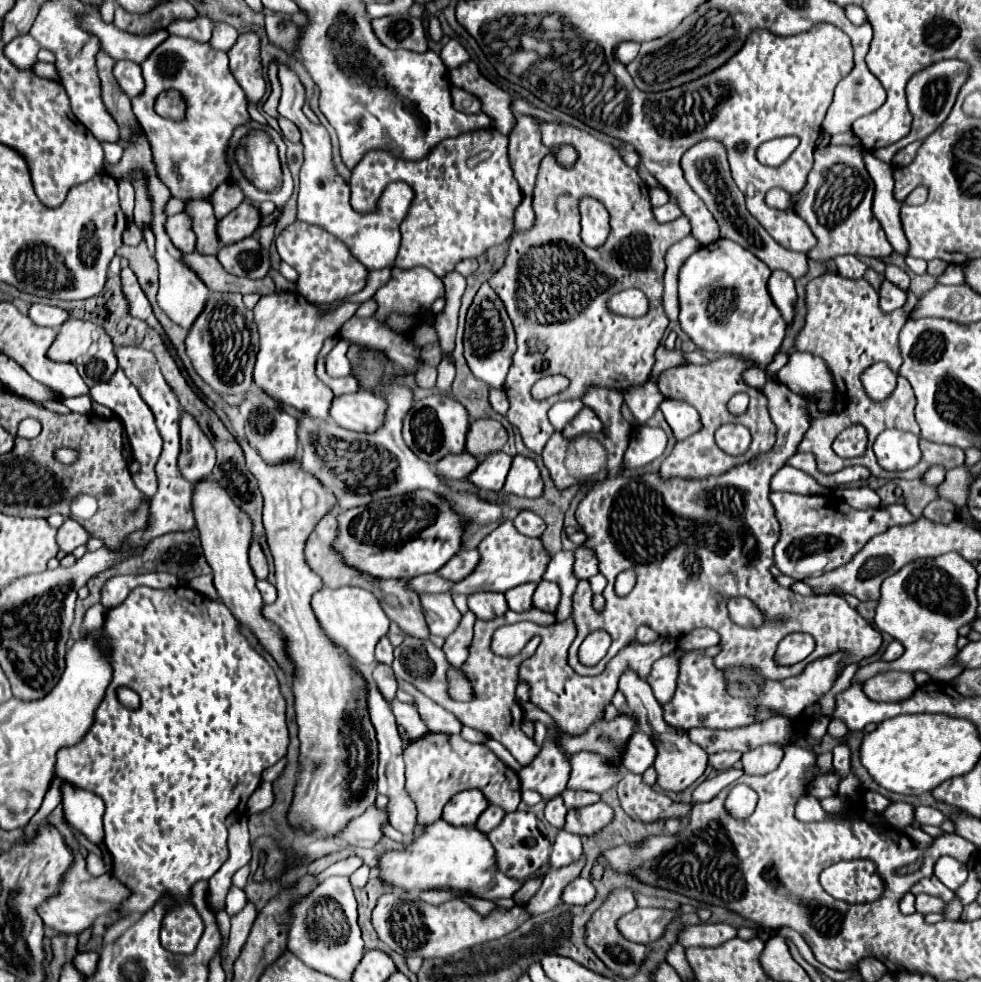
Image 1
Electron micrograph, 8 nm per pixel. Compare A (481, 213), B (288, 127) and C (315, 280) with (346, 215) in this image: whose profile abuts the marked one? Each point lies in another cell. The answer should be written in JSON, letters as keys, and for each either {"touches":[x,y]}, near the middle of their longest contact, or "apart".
{"A":{"touches":[375,206]},"B":{"touches":[295,124]},"C":{"touches":[339,239]}}

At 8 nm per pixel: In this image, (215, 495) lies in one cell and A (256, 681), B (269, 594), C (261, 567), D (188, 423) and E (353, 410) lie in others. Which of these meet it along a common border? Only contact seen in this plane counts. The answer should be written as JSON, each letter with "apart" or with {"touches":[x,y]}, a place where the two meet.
{"A":{"touches":[230,611]},"B":{"touches":[259,592]},"C":{"touches":[249,562]},"D":{"touches":[202,480]},"E":"apart"}

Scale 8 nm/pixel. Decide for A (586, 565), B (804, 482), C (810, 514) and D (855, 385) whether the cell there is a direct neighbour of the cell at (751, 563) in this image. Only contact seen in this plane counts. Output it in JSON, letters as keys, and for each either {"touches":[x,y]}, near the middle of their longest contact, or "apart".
{"A":{"touches":[595,555]},"B":{"touches":[773,475]},"C":{"touches":[779,526]},"D":{"touches":[803,436]}}

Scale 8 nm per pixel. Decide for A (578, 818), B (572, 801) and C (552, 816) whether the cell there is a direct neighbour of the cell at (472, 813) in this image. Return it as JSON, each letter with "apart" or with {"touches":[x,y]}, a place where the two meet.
{"A":"apart","B":"apart","C":"apart"}

